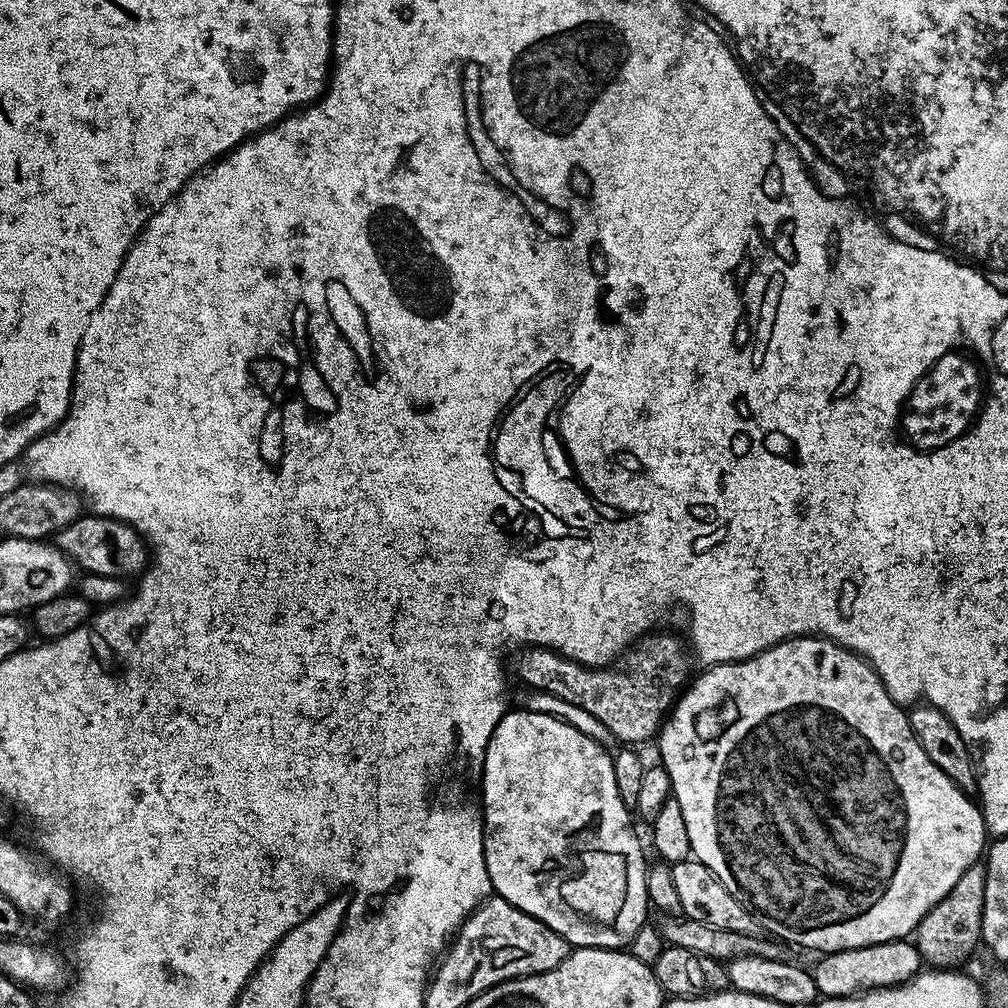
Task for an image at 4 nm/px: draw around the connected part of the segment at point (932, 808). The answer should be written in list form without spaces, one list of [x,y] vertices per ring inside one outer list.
[[[798,636],[795,640],[783,640],[781,644],[776,644],[756,656],[751,656],[749,660],[734,660],[730,664],[713,664],[704,670],[704,673],[696,681],[694,680],[691,681],[691,684],[693,683],[692,689],[690,689],[690,684],[687,691],[675,701],[670,715],[665,719],[658,733],[658,741],[660,740],[658,760],[670,774],[672,796],[678,802],[678,806],[682,806],[682,818],[686,818],[686,830],[690,833],[692,856],[701,860],[720,879],[722,886],[726,886],[726,890],[730,890],[730,894],[734,894],[734,898],[738,898],[740,905],[756,919],[757,925],[761,929],[765,928],[763,931],[769,937],[780,942],[787,942],[789,945],[792,943],[801,944],[804,948],[817,948],[817,953],[820,954],[841,952],[847,948],[874,946],[891,940],[903,940],[911,937],[927,912],[938,902],[942,902],[942,898],[946,898],[946,894],[950,894],[950,890],[954,890],[954,882],[958,882],[958,878],[962,878],[966,869],[981,859],[986,848],[986,839],[984,840],[986,829],[984,814],[980,811],[977,801],[969,793],[962,791],[957,784],[950,782],[950,778],[946,778],[946,774],[942,774],[942,770],[938,770],[938,766],[934,766],[934,762],[930,762],[930,758],[926,758],[926,750],[922,750],[918,738],[914,738],[914,730],[910,730],[908,712],[901,705],[892,701],[890,694],[884,689],[884,683],[880,681],[878,674],[868,664],[868,661],[857,656],[849,648],[844,648],[841,644],[833,644],[831,640],[819,636]]]

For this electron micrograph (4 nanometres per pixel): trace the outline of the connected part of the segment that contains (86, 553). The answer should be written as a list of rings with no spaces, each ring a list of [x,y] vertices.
[[[81,514],[70,526],[56,533],[54,543],[84,574],[136,578],[150,563],[148,545],[144,539],[129,524],[113,516]]]

